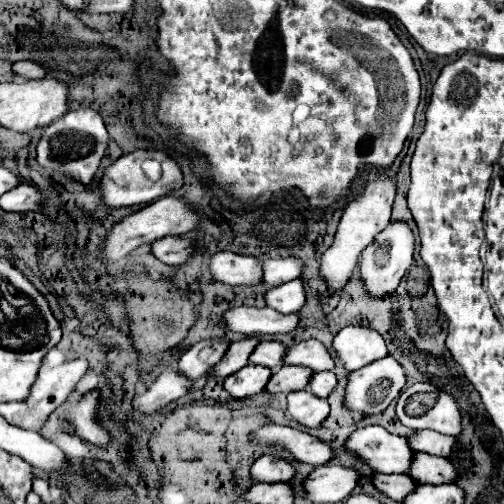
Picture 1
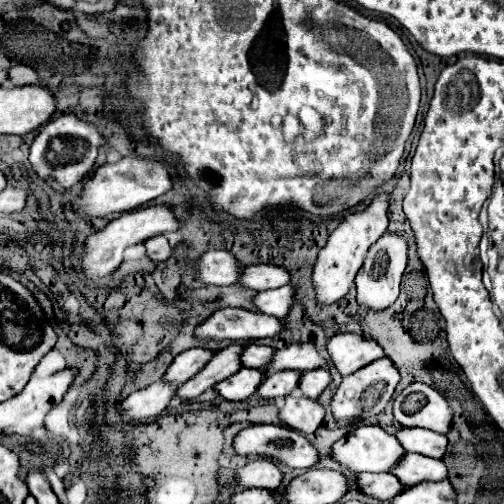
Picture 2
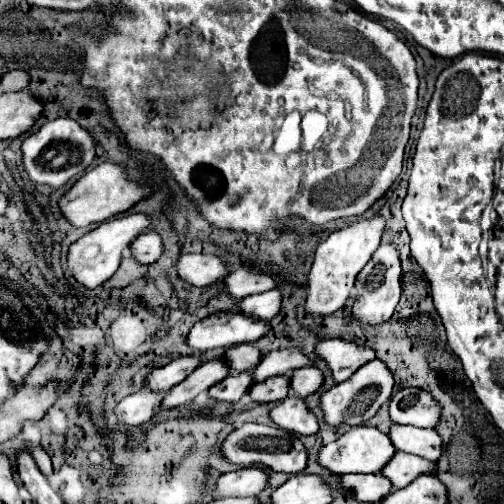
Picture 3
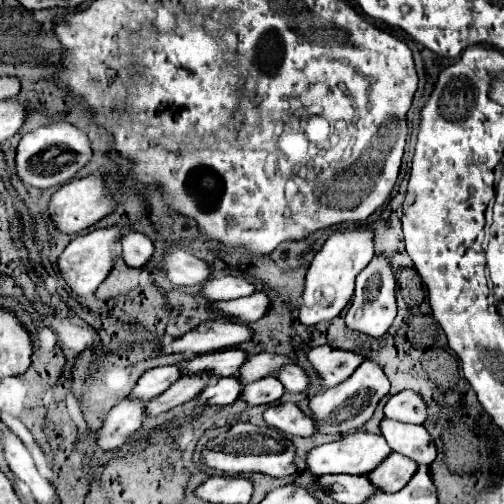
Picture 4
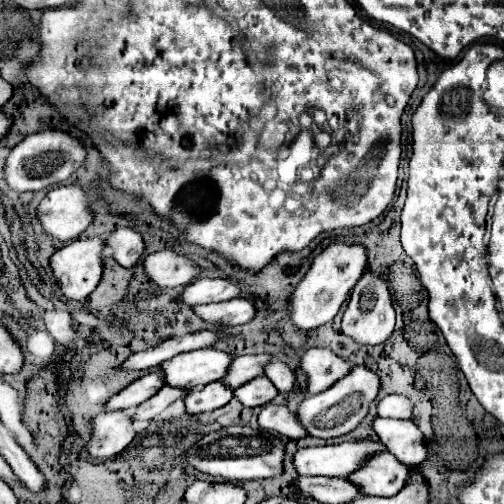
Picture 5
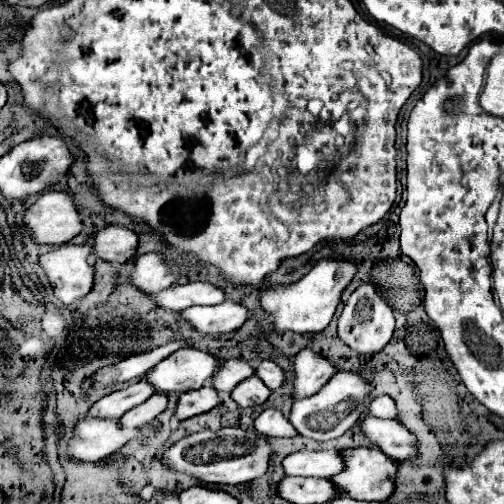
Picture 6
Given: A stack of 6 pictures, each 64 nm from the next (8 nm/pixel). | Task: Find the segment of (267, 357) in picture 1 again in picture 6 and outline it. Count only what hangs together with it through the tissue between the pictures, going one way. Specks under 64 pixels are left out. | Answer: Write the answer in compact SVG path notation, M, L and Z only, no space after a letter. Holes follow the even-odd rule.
M184 348L160 364L156 364L144 378L158 390L158 392L188 392L198 390L208 382L216 368L220 368L220 360L212 352L202 352L196 348Z

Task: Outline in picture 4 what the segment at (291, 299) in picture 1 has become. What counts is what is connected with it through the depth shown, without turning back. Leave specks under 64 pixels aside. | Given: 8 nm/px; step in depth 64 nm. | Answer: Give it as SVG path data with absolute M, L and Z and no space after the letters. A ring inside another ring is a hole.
M258 290L252 296L246 298L236 298L236 300L228 300L228 302L216 302L214 308L218 308L222 314L236 318L240 322L254 322L260 320L262 316L268 314L268 308L272 308L272 300L268 296L268 292Z

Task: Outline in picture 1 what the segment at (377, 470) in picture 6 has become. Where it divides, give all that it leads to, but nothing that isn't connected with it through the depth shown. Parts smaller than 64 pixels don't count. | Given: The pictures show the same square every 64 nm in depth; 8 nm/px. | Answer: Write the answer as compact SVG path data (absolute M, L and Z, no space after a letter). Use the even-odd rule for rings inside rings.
M420 452L414 456L414 462L408 474L420 484L452 484L456 482L458 468L448 458L428 456Z

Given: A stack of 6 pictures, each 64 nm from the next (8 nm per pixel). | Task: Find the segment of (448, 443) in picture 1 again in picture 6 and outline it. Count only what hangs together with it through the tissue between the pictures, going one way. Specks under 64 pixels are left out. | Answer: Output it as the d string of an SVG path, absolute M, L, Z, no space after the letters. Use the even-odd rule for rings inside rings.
M368 416L362 420L364 434L378 444L392 460L414 460L416 458L416 436L398 420L382 420Z

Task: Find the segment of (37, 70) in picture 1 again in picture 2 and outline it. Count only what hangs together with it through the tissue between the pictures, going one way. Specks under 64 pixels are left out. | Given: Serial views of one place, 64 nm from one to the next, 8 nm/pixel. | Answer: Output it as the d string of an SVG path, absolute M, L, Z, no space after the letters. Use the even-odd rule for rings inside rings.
M16 64L16 66L12 66L10 70L8 70L8 80L12 82L12 84L36 84L38 82L38 72L32 68L32 66L28 66L28 64Z

